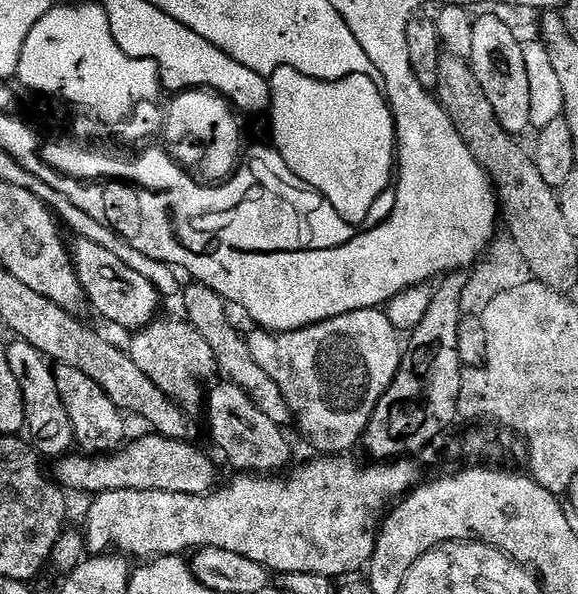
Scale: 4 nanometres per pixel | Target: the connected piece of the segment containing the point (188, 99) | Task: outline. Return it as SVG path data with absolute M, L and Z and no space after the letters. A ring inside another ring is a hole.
M205 88L184 90L169 99L164 127L165 149L192 178L203 184L223 184L238 173L244 159L242 126L233 106Z

